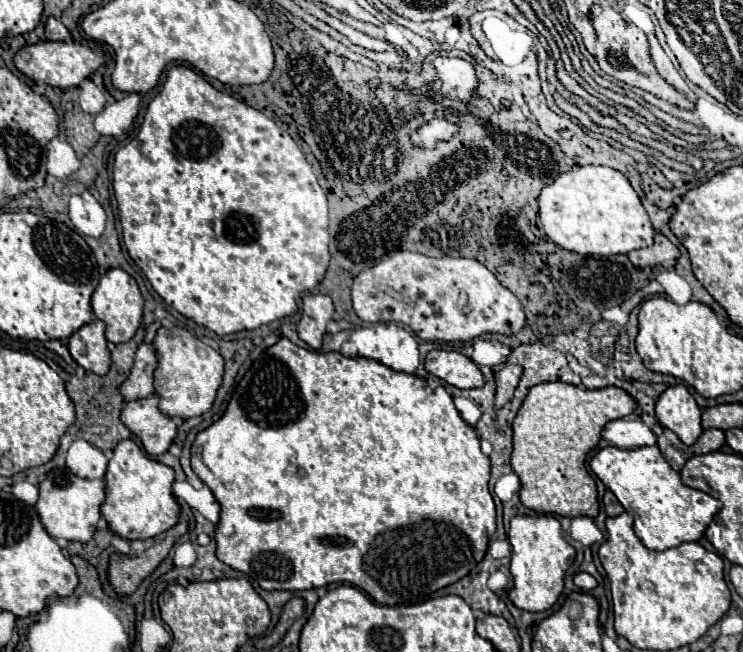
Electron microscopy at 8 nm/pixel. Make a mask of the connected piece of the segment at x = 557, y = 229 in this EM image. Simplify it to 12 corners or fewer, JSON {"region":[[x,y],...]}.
{"region":[[576,166],[540,190],[544,234],[628,254],[654,228],[622,172]]}

